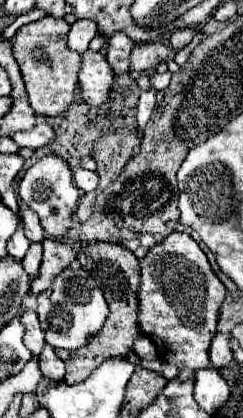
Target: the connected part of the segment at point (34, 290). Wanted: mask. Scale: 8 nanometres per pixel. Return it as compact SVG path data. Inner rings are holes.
M47 238L43 242L41 270L39 270L39 276L31 282L29 294L39 296L41 292L45 292L51 286L49 282L55 276L59 276L59 272L63 272L63 268L67 268L73 260L77 260L81 250L83 250L83 244L63 244L63 242Z

